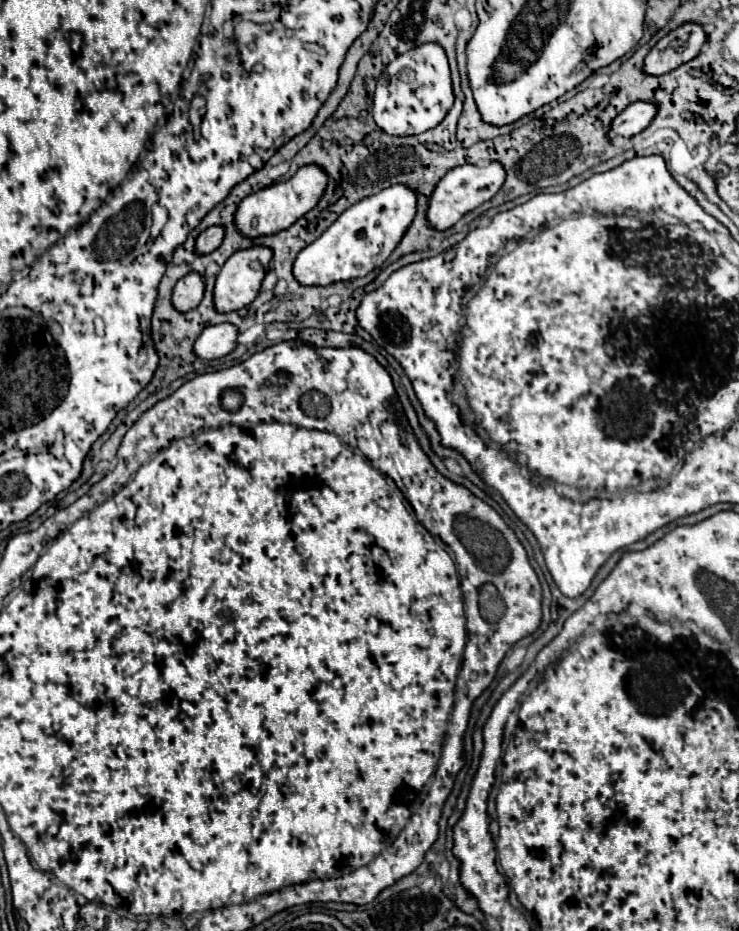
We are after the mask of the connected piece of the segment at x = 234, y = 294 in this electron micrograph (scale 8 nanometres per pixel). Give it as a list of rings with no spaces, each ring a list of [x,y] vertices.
[[[251,246],[245,250],[237,250],[219,270],[215,282],[215,308],[219,312],[233,312],[249,306],[261,292],[261,282],[267,274],[271,258],[273,258],[273,250],[267,246]]]

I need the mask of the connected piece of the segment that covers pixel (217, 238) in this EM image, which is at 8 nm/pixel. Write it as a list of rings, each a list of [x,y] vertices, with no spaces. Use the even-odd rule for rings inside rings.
[[[211,226],[211,228],[207,228],[205,232],[199,234],[195,250],[199,254],[209,254],[209,252],[217,250],[221,246],[221,242],[223,242],[223,234],[225,234],[223,226]]]

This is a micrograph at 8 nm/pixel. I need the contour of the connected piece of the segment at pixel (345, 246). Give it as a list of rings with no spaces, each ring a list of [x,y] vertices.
[[[393,184],[347,208],[313,244],[299,252],[293,274],[301,284],[327,286],[339,280],[353,280],[381,266],[397,248],[417,214],[417,192],[407,184]]]

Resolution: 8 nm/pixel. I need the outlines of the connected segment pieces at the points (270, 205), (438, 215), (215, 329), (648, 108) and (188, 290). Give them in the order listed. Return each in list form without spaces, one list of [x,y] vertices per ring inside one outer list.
[[[317,164],[301,166],[289,180],[275,182],[275,184],[259,190],[259,192],[247,196],[239,204],[239,210],[235,214],[237,228],[245,236],[251,236],[251,238],[265,236],[265,234],[275,234],[279,230],[289,228],[293,222],[297,222],[311,208],[317,206],[317,202],[321,200],[325,188],[327,188],[327,180],[329,180],[329,174],[321,166],[317,166]]]
[[[489,162],[485,166],[463,164],[449,170],[449,174],[445,174],[445,178],[437,184],[437,190],[433,192],[433,198],[429,202],[429,210],[427,210],[429,226],[433,226],[435,230],[451,228],[465,212],[471,212],[483,202],[491,200],[501,190],[503,182],[505,182],[505,168],[501,162]]]
[[[229,322],[207,326],[195,342],[195,354],[203,360],[223,358],[237,346],[237,328]]]
[[[633,102],[629,104],[615,120],[613,120],[613,126],[609,130],[609,136],[635,136],[639,132],[643,132],[651,122],[653,118],[657,116],[657,104],[653,102]]]
[[[189,272],[177,282],[173,290],[173,306],[177,306],[177,310],[181,312],[189,312],[195,306],[199,306],[203,292],[205,292],[203,278],[197,272]]]

